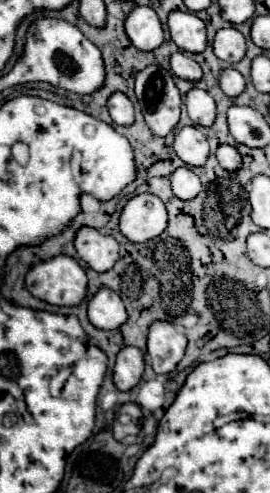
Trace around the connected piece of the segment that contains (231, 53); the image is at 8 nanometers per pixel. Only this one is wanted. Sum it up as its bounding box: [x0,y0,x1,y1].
[213,29,245,63]

